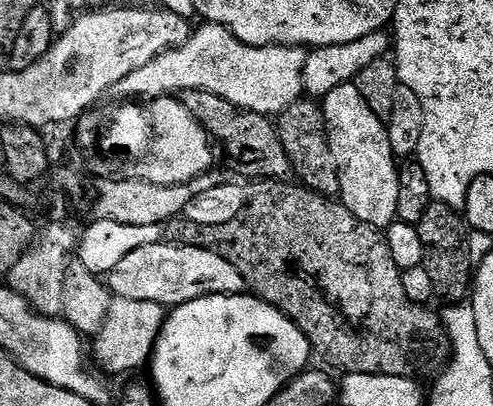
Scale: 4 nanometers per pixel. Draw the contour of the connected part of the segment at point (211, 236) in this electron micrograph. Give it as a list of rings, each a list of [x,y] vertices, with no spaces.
[[[286,179],[281,181],[255,180],[251,184],[254,186],[249,186],[244,211],[240,211],[240,215],[236,215],[236,219],[232,219],[232,223],[224,223],[220,227],[200,227],[196,223],[185,219],[175,219],[168,225],[169,240],[188,247],[207,249],[216,255],[220,255],[220,259],[228,259],[228,263],[232,263],[232,267],[236,267],[236,271],[240,271],[240,275],[246,280],[247,290],[261,301],[266,301],[272,307],[279,309],[292,323],[296,323],[296,327],[300,327],[300,331],[308,339],[313,356],[315,358],[326,357],[327,363],[325,362],[325,364],[331,370],[342,369],[343,374],[396,375],[397,377],[412,377],[415,379],[423,379],[422,377],[428,376],[429,373],[431,375],[437,374],[452,356],[450,338],[446,335],[446,327],[442,324],[441,316],[437,312],[433,313],[433,308],[425,305],[414,305],[409,301],[401,282],[403,270],[398,269],[396,263],[392,263],[392,251],[388,251],[385,236],[375,226],[356,219],[356,215],[352,215],[352,211],[348,211],[348,207],[342,204],[341,200],[322,197],[319,193],[313,193],[311,189],[306,188],[301,183],[289,185],[290,183]]]

